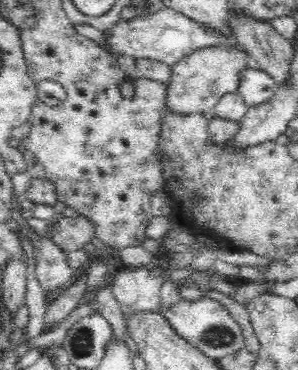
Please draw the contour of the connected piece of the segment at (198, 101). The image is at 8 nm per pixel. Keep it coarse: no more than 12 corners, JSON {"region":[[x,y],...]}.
{"region":[[198,49],[174,63],[165,109],[210,114],[248,55]]}

